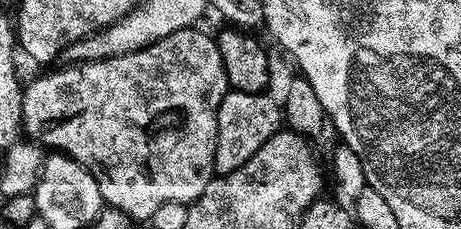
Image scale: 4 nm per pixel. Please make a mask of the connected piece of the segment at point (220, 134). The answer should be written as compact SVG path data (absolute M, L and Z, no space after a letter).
M228 90L219 101L219 110L215 112L217 133L215 134L215 165L219 175L236 171L241 164L249 161L269 137L273 137L281 127L281 107L270 99L270 94L241 93Z

